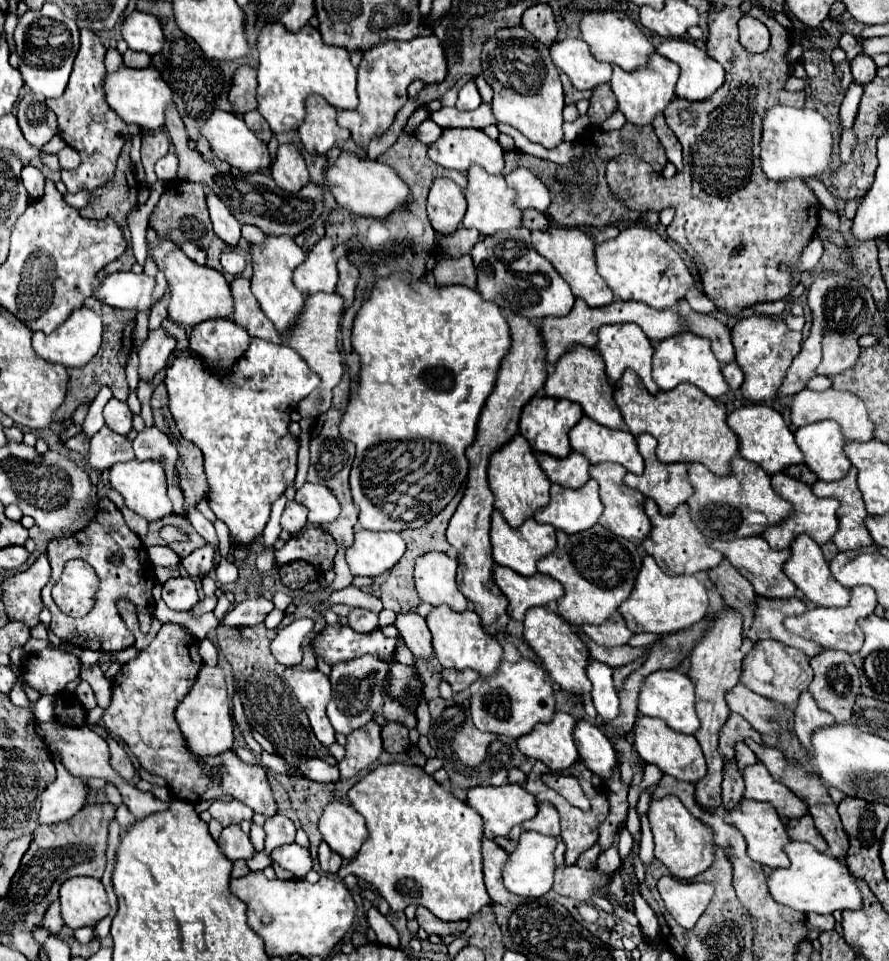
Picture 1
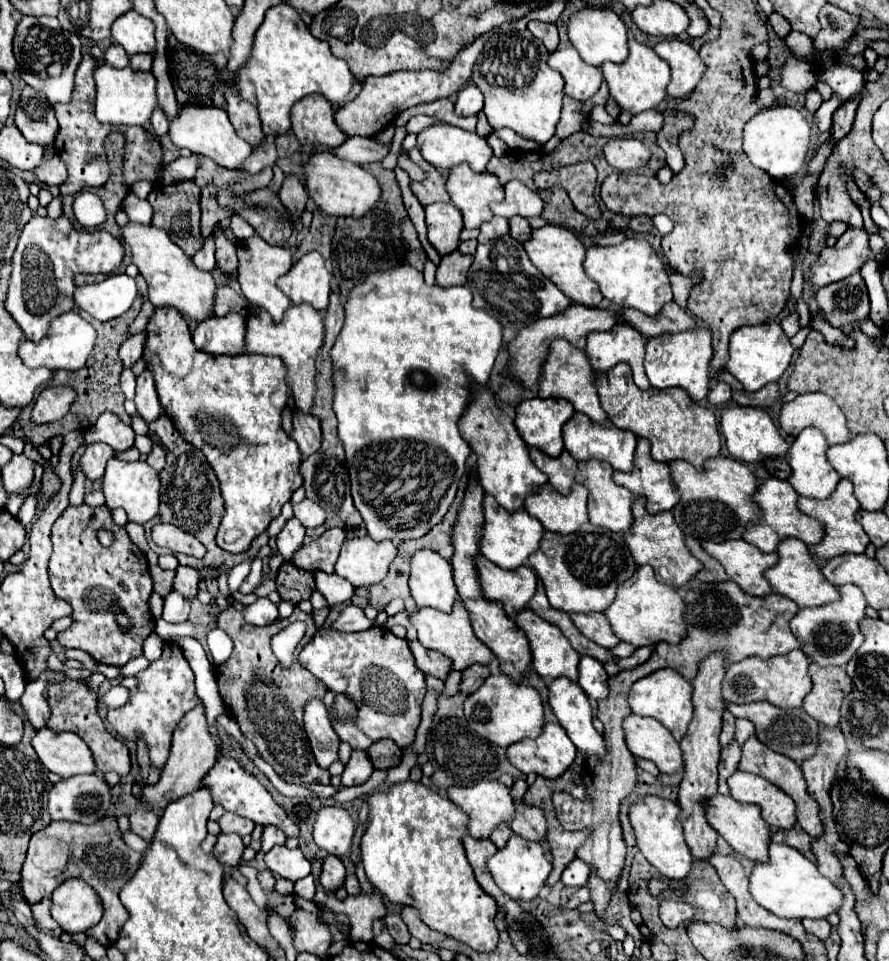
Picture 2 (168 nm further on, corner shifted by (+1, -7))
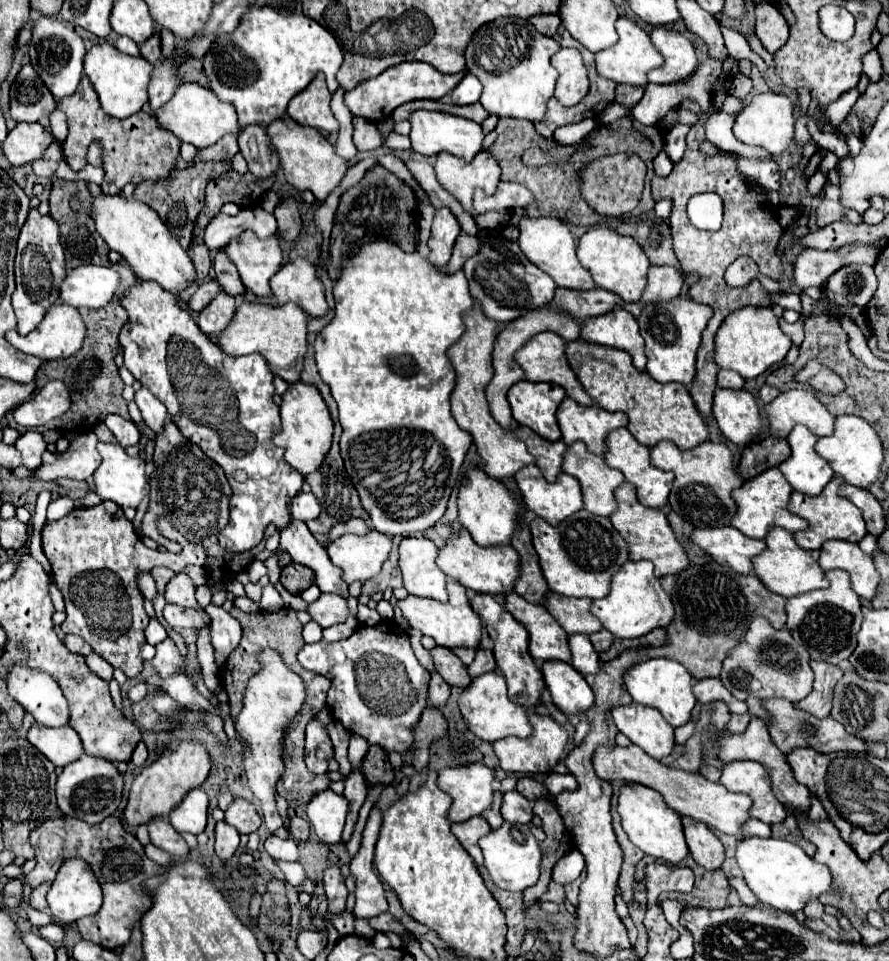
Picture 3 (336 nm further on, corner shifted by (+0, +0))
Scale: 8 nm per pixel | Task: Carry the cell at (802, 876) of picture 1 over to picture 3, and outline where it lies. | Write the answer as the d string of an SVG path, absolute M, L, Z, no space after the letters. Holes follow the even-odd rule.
M749 837L737 843L737 863L743 871L743 877L757 897L759 903L771 905L785 913L801 911L811 899L831 891L831 871L827 865L817 863L809 857L799 845L785 841L785 839L763 839L763 837Z

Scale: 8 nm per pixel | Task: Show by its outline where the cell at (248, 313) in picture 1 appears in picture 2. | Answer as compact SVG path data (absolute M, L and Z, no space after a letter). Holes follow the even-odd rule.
M218 286L214 298L214 316L224 316L230 310L240 312L242 316L248 314L248 302L230 286Z

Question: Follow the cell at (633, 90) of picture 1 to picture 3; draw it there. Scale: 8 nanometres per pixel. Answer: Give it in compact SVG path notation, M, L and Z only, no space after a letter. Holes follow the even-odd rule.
M621 17L617 21L617 33L619 33L619 41L617 41L615 47L595 53L595 63L597 63L599 75L605 77L605 79L611 79L615 83L645 87L649 83L647 81L647 73L657 69L657 67L661 67L663 65L663 57L657 53L655 45L649 39L649 35L641 27L637 27L631 19Z

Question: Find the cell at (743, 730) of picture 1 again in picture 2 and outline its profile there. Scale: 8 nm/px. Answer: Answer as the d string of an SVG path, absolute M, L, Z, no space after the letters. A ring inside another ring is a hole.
M726 712L724 716L722 716L722 732L720 732L720 744L722 746L728 746L730 744L730 740L734 738L734 716L730 714L730 712Z

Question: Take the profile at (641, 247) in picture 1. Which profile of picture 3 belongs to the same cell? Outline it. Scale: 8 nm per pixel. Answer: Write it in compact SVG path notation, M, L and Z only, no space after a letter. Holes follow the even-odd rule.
M591 227L577 245L579 263L591 273L597 287L619 295L627 303L637 303L647 285L647 271L651 267L645 251L633 237L623 237L609 227Z

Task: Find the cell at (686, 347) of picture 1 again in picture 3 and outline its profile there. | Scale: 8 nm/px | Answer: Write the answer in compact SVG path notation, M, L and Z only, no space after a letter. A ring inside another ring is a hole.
M673 299L669 303L649 303L639 315L641 337L645 339L645 355L647 355L647 373L659 383L683 383L691 387L695 379L695 363L697 349L701 345L701 333L711 319L711 309L707 305L699 305L691 299Z

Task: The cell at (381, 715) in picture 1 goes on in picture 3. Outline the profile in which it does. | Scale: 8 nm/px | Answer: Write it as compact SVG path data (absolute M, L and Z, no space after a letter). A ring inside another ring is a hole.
M381 621L379 625L373 625L373 627L359 625L349 639L335 641L335 643L321 639L317 643L305 645L297 653L297 659L305 669L331 679L327 707L349 733L365 737L371 745L383 745L383 749L387 751L405 753L411 747L415 739L415 727L421 719L423 709L427 707L429 673L419 665L409 643L409 633L403 627L399 627L393 621Z

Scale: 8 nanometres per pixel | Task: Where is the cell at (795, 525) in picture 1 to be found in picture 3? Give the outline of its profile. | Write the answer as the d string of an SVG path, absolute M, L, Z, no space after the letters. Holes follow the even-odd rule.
M777 467L763 471L761 475L745 481L739 489L733 491L735 503L737 503L737 515L731 519L731 525L751 539L765 539L765 535L773 527L783 527L793 533L805 531L809 527L809 523L789 511L791 493L793 493L793 489L789 485L789 481L783 477L783 473Z

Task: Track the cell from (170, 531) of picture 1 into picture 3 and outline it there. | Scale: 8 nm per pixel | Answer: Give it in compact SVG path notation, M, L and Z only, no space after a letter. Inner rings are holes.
M103 501L87 509L73 509L57 521L45 521L41 529L43 553L51 565L53 583L65 599L67 619L63 621L61 631L83 637L97 655L113 667L123 669L127 677L135 677L143 669L139 649L145 643L143 631L149 623L149 615L143 609L143 595L137 585L139 573L157 566L179 573L189 565L207 565L207 551L203 545L187 541L163 517L157 521L157 527L163 537L177 542L183 551L175 555L145 547L133 529L133 523L125 519L121 507L113 501Z

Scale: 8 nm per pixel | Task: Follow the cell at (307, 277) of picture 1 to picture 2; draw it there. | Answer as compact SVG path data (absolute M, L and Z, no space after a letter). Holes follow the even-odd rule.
M318 252L302 256L290 272L278 278L278 288L292 300L292 304L310 304L318 312L328 308L332 274L324 266L324 258Z

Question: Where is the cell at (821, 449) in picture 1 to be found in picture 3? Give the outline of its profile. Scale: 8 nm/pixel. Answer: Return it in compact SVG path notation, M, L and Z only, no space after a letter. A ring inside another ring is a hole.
M795 425L787 441L791 445L791 457L779 465L779 471L787 477L795 491L819 495L823 487L833 479L831 465L815 451L817 435L805 425Z

